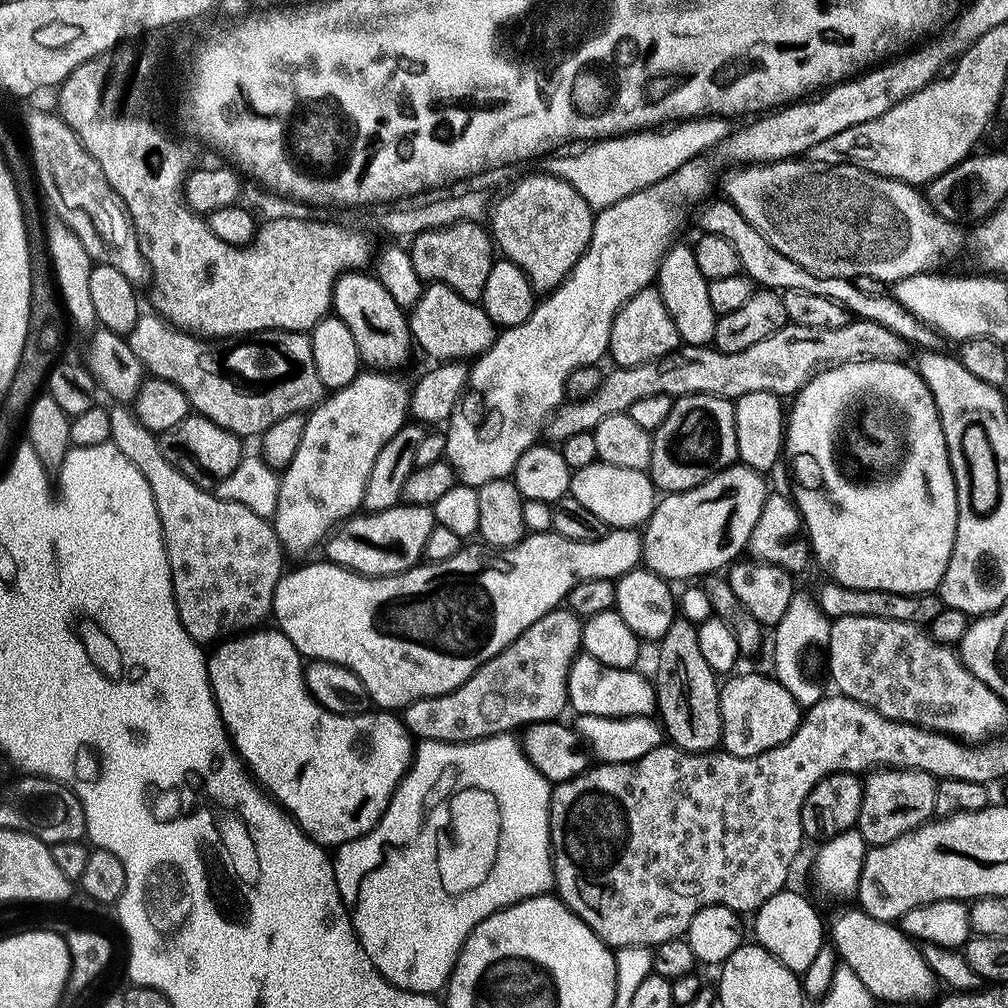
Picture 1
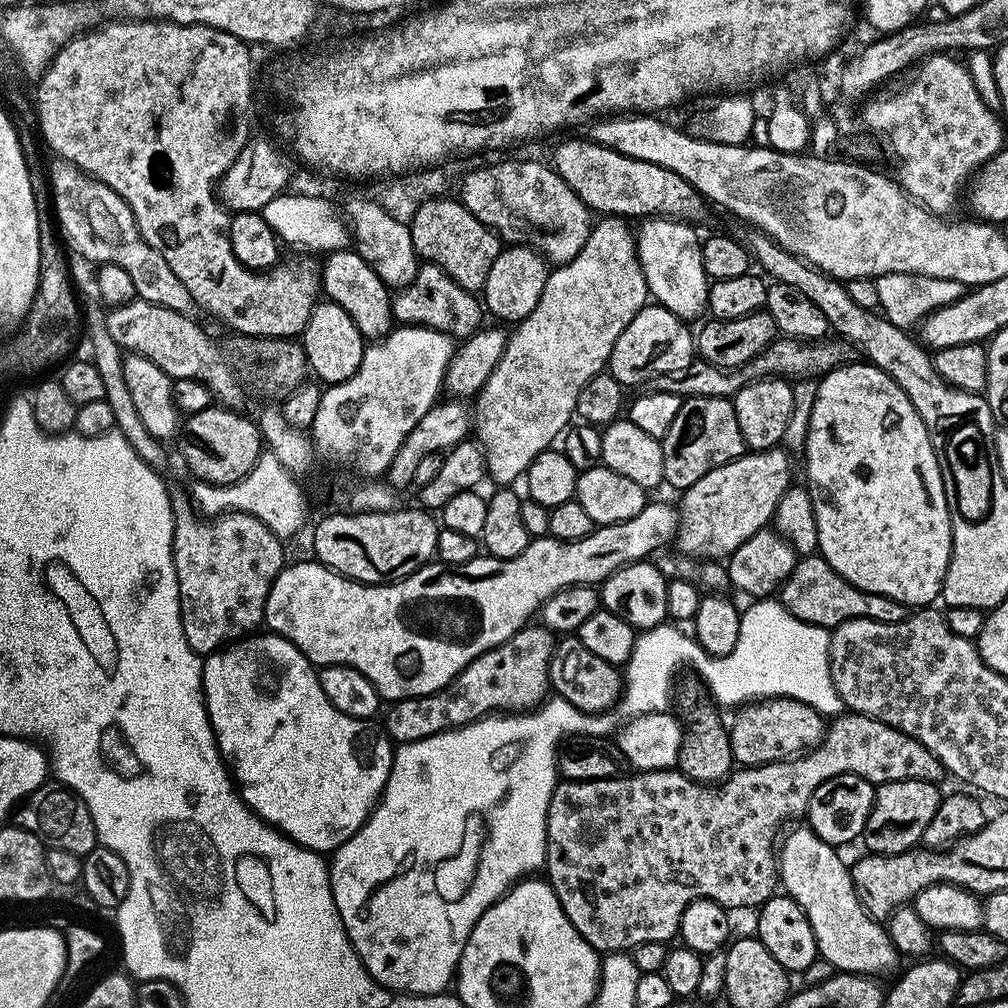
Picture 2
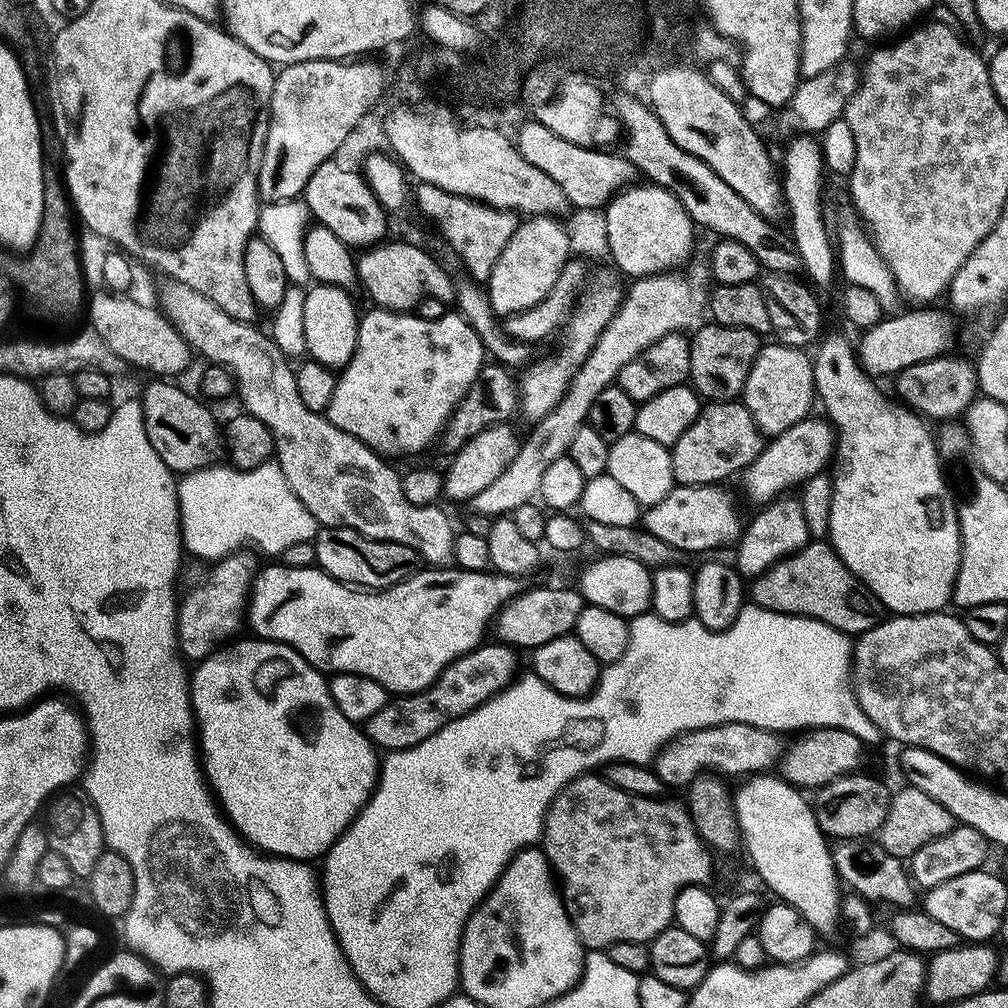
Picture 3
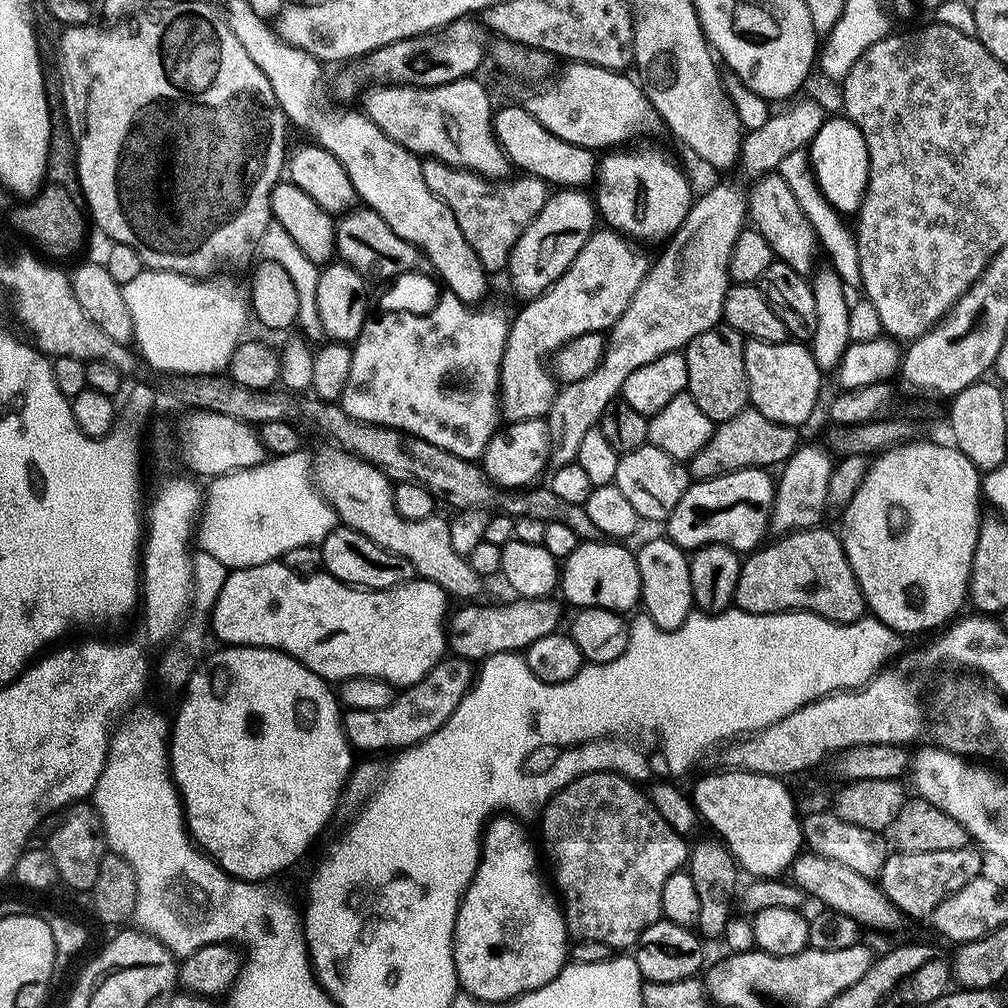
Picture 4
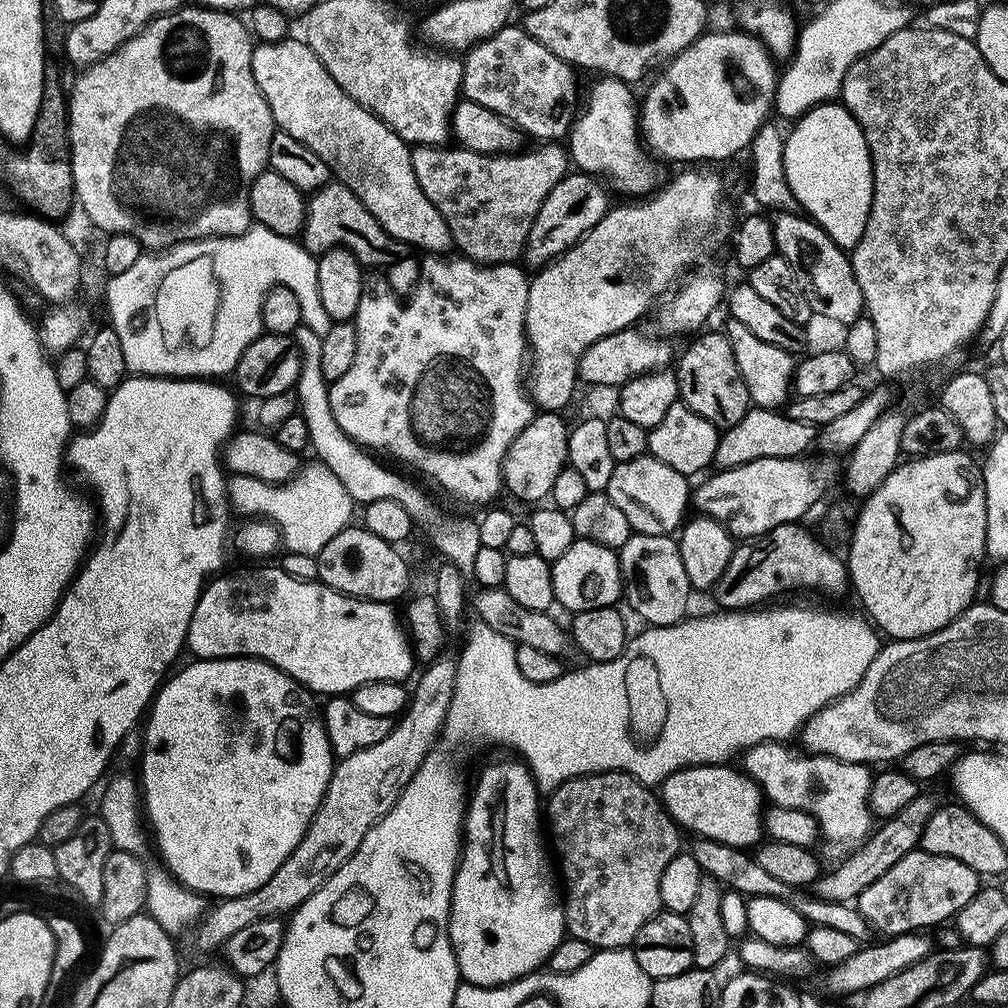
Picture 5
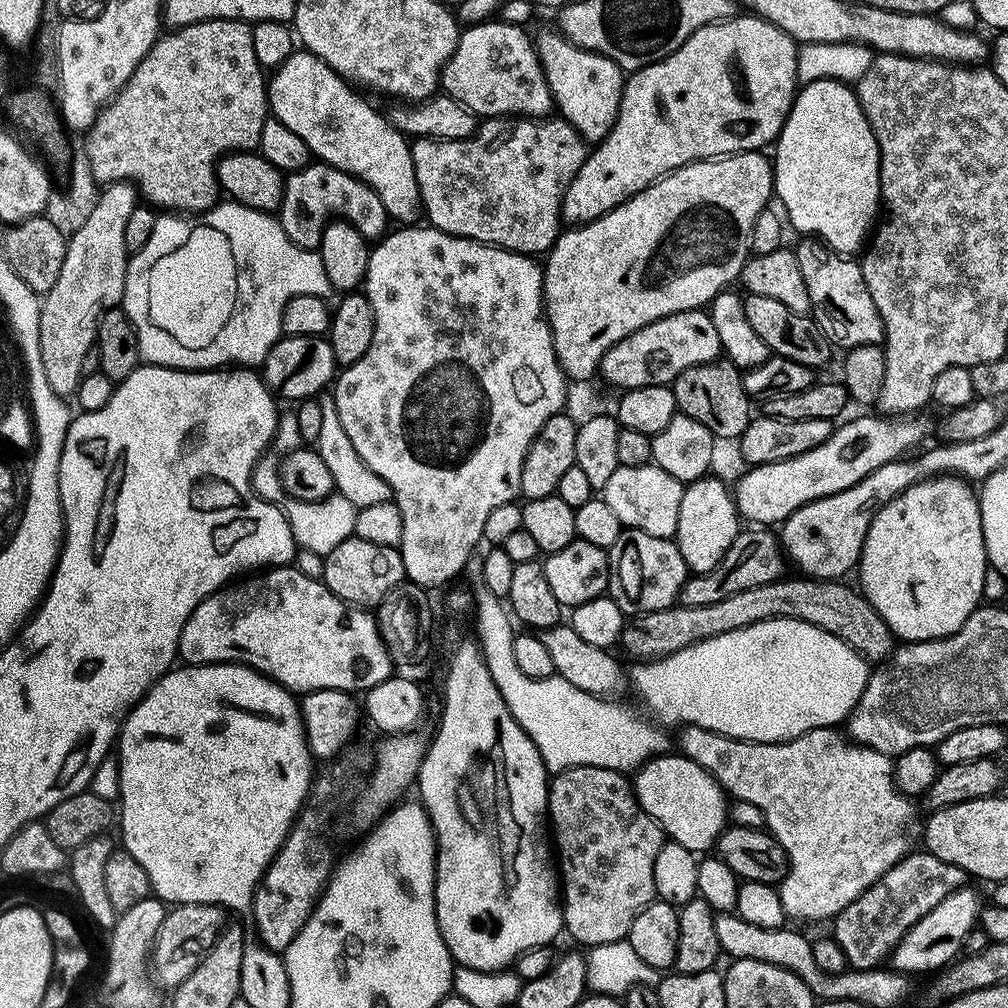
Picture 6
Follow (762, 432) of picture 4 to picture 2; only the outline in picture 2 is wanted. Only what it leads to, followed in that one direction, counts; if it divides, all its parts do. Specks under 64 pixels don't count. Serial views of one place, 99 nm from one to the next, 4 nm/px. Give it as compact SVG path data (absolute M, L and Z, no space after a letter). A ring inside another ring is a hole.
M690 396L680 401L680 409L670 425L670 430L662 438L664 445L664 484L667 487L683 490L694 486L712 468L737 460L746 451L742 438L742 426L738 426L738 414L734 414L731 399L726 396Z

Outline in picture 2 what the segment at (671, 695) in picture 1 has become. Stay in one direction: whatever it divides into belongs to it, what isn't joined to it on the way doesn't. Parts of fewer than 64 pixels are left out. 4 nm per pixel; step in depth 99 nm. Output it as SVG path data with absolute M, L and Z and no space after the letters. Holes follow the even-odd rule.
M696 678L691 679L684 681L681 679L674 692L674 704L680 707L678 716L686 729L684 741L680 747L678 768L691 780L695 780L697 784L716 786L727 780L734 771L728 728L725 721L724 724L720 721L719 714L715 712L717 709L714 707L713 701L709 699L705 689L701 687L701 681Z

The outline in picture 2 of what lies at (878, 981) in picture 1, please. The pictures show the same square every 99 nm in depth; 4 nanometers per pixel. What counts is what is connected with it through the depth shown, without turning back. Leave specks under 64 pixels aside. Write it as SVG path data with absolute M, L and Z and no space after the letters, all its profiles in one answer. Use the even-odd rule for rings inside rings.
M807 826L796 828L788 837L783 837L778 848L778 880L783 891L791 896L798 906L806 914L810 926L814 930L816 950L821 961L833 964L837 973L852 973L858 976L880 978L883 972L888 972L898 961L896 947L888 936L888 929L881 921L872 919L864 911L862 902L856 893L856 887L852 881L849 865L844 865L844 860L839 856L833 845L822 842L818 834L814 834Z

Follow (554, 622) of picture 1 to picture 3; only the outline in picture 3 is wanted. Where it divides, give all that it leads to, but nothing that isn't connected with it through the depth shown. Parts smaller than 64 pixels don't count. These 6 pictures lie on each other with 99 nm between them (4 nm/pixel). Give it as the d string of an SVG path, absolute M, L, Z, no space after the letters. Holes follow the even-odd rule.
M481 643L480 647L450 662L450 666L446 666L446 670L438 674L438 678L429 688L424 688L420 692L393 695L388 704L382 706L378 714L374 714L374 718L366 721L368 739L373 745L385 753L413 748L418 746L418 742L426 742L430 734L438 734L442 726L470 714L487 700L499 696L513 680L517 679L518 652L511 644L488 643Z

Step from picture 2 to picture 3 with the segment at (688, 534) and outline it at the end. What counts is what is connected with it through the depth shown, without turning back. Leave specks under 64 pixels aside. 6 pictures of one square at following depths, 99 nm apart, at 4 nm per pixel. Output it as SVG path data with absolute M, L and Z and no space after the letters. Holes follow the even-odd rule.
M809 418L790 426L782 434L771 437L765 443L762 454L749 468L744 469L742 479L744 479L744 492L748 495L748 500L755 506L763 506L775 500L778 496L783 496L789 490L803 485L805 480L811 476L817 476L819 472L825 471L829 467L836 450L836 434L827 419L815 420Z

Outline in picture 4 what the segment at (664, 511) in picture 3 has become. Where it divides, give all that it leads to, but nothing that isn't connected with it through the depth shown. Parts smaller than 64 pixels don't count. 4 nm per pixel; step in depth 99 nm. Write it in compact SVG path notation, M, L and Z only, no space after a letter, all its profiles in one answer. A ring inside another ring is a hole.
M743 468L737 472L727 472L709 480L696 480L689 483L688 488L678 498L678 506L670 510L666 521L667 539L673 540L677 546L685 550L704 548L707 544L725 544L741 554L751 554L761 547L765 539L764 532L769 531L768 519L772 509L772 499L776 493L773 477L763 468Z

